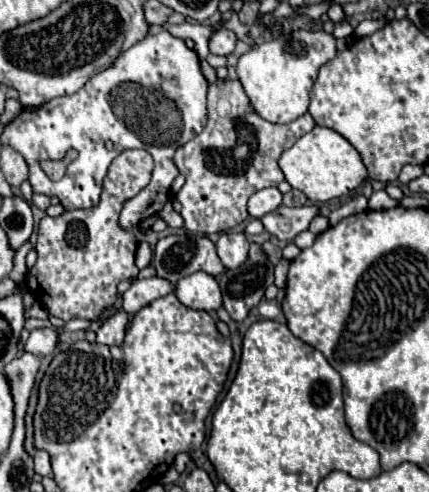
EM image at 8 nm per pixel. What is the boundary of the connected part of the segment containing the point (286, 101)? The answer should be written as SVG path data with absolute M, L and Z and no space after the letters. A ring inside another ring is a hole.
M299 29L293 33L281 33L241 55L237 75L259 117L269 123L291 123L307 113L309 89L315 83L319 67L331 61L335 53L335 37L325 31L311 33L307 29Z

